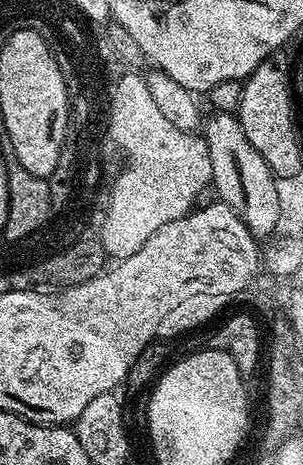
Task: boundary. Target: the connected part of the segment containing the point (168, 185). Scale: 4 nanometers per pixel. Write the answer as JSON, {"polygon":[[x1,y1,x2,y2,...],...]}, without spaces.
{"polygon":[[125,71,123,73,125,74,123,74,118,81,114,80,111,85,115,93,114,101,112,101,114,103,114,133,116,133,118,141,121,141,121,145,123,145,125,149,128,149,129,153,132,153,132,165,125,177,121,178,120,185,117,186,116,202,112,205,110,210,105,211,105,222,101,229,101,241,105,247,105,252,113,259,135,255,135,251,139,251,139,247,143,247,143,243,147,243,147,239,151,239,151,235,155,235,155,231,159,231,159,227,163,227,167,223,179,219,184,213,190,212,190,210,198,204,197,196,199,196,205,188,207,190,210,188,213,179,211,155,209,154,209,148,207,147,204,136,183,131,179,127,175,127,175,123,171,123,171,119,166,119,163,116,163,111,159,111,159,107,155,105,155,99,151,97,151,91,147,91,147,83,140,72]]}

